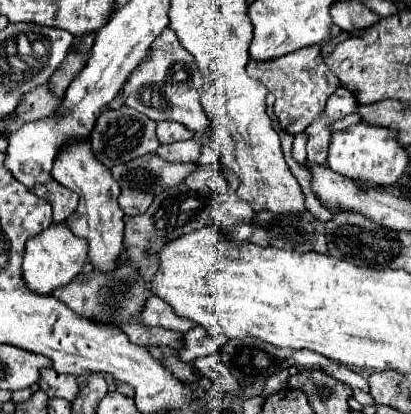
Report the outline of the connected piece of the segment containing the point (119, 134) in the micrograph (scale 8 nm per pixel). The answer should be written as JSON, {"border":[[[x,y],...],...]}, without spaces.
{"border":[[[121,106],[117,110],[107,110],[99,116],[99,120],[89,136],[93,154],[101,164],[111,168],[115,164],[125,164],[133,158],[155,152],[159,148],[159,140],[155,138],[155,126],[157,124],[153,120],[149,120],[145,114],[141,114],[139,110],[133,110],[127,106]]]}

